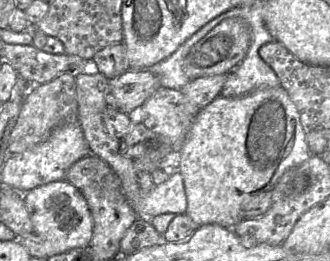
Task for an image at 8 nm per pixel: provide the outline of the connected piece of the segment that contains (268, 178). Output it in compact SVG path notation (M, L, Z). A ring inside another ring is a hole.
M282 86L258 89L252 93L236 98L225 98L219 95L196 114L180 151L179 170L183 178L187 199L185 214L188 215L198 227L206 224L218 224L222 227L233 229L242 220L241 209L244 204L255 196L272 191L288 169L303 163L310 156L311 152L301 125L298 110Z

